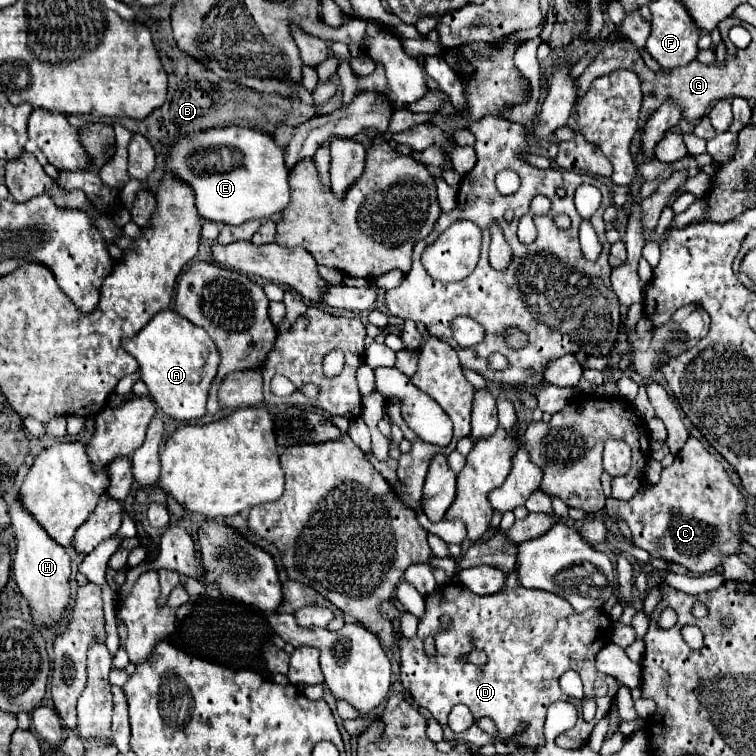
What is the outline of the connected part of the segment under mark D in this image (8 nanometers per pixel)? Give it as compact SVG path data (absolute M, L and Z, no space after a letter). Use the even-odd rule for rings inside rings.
M516 570L508 574L508 586L492 596L472 594L472 590L462 584L446 584L444 588L436 588L436 592L426 598L426 614L418 622L416 638L400 638L400 680L412 698L442 724L446 740L462 738L474 746L484 746L494 740L478 726L470 726L460 734L452 732L448 728L448 714L454 704L466 704L474 718L492 718L500 740L510 738L516 734L520 724L526 724L520 732L520 742L528 748L538 748L544 744L544 720L548 706L556 700L572 702L578 708L578 722L574 728L562 732L556 738L556 744L560 748L578 750L588 742L594 726L604 718L604 714L608 714L612 704L610 700L618 690L618 682L594 668L594 656L610 642L610 634L612 622L604 610L586 610L578 614L556 594L548 594L544 590L524 590L516 582ZM442 614L450 616L448 628L440 626ZM470 634L474 640L470 640ZM428 636L436 640L436 658L424 656L422 644ZM474 648L486 652L488 662L484 666L462 664L458 660ZM568 668L582 676L584 694L592 696L596 702L596 718L592 722L582 718L582 702L566 696L558 686L558 678ZM596 678L608 680L608 694L602 698L596 698L592 690Z

